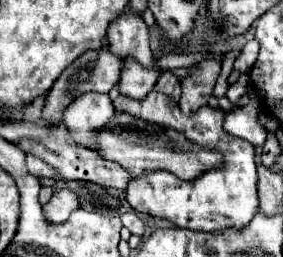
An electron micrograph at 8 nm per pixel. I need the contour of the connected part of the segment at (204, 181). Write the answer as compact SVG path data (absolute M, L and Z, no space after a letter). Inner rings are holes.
M151 90L143 102L135 102L133 98L123 98L123 94L113 100L115 110L127 112L143 122L151 122L163 128L173 128L179 130L189 142L211 148L217 154L221 154L223 164L219 168L207 170L199 174L195 180L181 180L175 178L175 174L167 170L155 170L141 174L137 178L131 178L131 186L125 190L127 202L145 214L165 218L173 222L179 228L189 228L189 230L223 230L227 226L233 228L243 228L245 224L251 222L255 212L259 210L257 202L257 172L255 172L255 146L247 140L235 138L223 130L225 122L225 110L221 108L209 108L201 106L197 112L185 116L179 110L177 102L171 102L167 94L159 94L157 90Z

